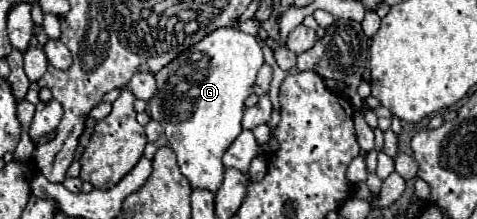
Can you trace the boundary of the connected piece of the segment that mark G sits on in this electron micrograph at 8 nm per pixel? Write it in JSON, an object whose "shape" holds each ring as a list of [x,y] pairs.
{"shape":[[[227,27],[209,33],[205,39],[185,49],[169,65],[165,65],[161,71],[155,73],[157,93],[149,101],[149,115],[151,119],[163,125],[169,147],[177,155],[179,169],[189,179],[193,189],[207,189],[211,193],[217,193],[219,185],[223,183],[225,165],[221,163],[221,157],[229,149],[229,145],[237,139],[237,135],[243,131],[241,117],[245,111],[245,99],[253,93],[255,77],[261,65],[263,65],[263,51],[257,39],[243,33],[237,27]]]}

